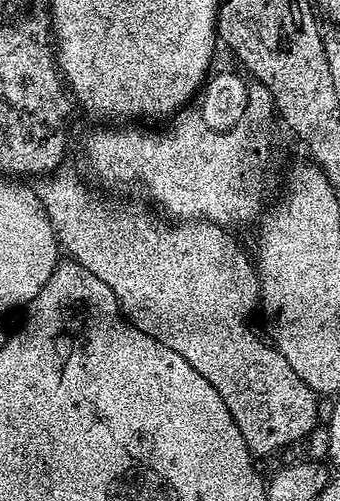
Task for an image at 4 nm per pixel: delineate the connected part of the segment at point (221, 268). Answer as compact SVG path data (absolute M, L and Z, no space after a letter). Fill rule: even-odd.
M61 167L55 173L39 178L35 182L34 188L54 227L61 250L71 260L82 263L82 267L86 267L86 271L90 271L90 275L98 275L98 279L102 279L102 283L106 283L106 287L110 287L110 291L114 291L114 299L118 299L120 309L127 317L128 322L134 327L138 327L138 331L146 331L146 335L150 335L150 339L158 339L158 343L166 343L166 347L170 347L170 351L178 351L178 355L182 355L182 359L186 359L186 363L190 363L190 367L194 367L194 371L198 371L198 375L202 375L202 379L206 379L206 383L210 383L210 387L214 387L214 391L218 391L218 395L222 395L222 403L226 403L226 411L230 411L234 423L238 423L238 431L242 431L242 439L246 439L246 447L250 452L254 455L272 453L275 449L282 448L283 445L292 445L295 441L302 440L315 427L317 394L313 393L305 381L298 379L294 367L290 367L290 363L286 363L286 359L277 351L275 345L269 343L263 336L260 338L248 326L248 316L254 311L257 312L260 303L260 275L253 258L251 261L244 254L243 247L228 234L231 232L225 226L203 219L177 220L175 223L169 223L163 216L157 215L158 217L155 217L154 214L147 213L144 209L135 209L132 205L111 205L110 202L103 201L78 174L71 173L68 167Z

